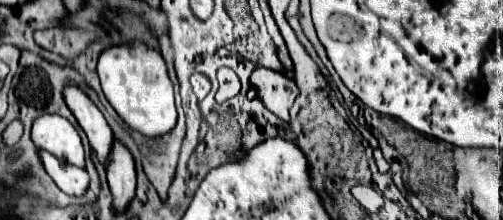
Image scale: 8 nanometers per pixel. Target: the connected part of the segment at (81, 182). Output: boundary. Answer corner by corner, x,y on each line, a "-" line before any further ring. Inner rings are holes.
40,151
42,163
46,167
46,173
52,177
52,181
70,197
82,197
88,189
88,173
86,169
74,167
70,163
62,163
48,151

